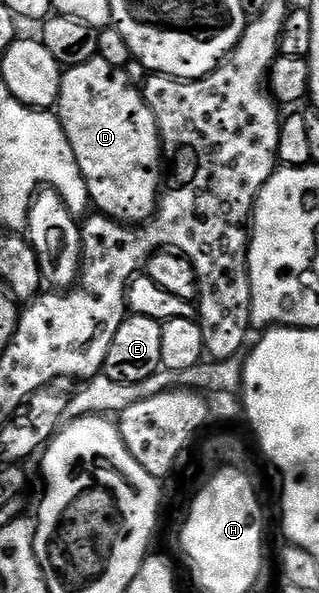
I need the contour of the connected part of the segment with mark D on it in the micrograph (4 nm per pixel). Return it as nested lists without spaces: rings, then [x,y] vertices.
[[[99,55],[86,63],[65,68],[54,112],[62,123],[62,131],[66,131],[66,139],[70,139],[82,179],[86,179],[89,202],[104,216],[135,227],[150,220],[160,204],[162,150],[160,125],[154,111],[144,102],[143,92],[137,86],[136,89],[132,86],[126,73],[123,68],[111,66]]]

